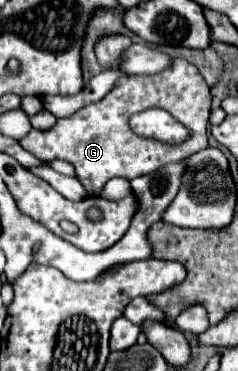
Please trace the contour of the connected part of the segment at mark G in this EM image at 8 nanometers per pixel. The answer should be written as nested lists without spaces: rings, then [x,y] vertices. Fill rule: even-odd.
[[[175,58],[169,70],[157,76],[127,76],[121,78],[115,88],[105,96],[105,100],[97,104],[89,104],[75,112],[69,118],[57,120],[57,126],[39,132],[31,130],[23,140],[21,146],[37,156],[43,162],[51,162],[55,158],[67,160],[75,168],[75,176],[83,184],[89,196],[99,196],[105,182],[109,178],[121,176],[133,180],[143,176],[145,172],[155,172],[161,164],[169,164],[173,160],[183,160],[203,148],[207,148],[207,122],[211,110],[211,92],[199,70],[183,58]],[[147,108],[163,108],[171,112],[181,124],[185,124],[193,136],[177,146],[169,148],[157,140],[145,140],[129,128],[129,118],[133,112],[143,112]]]

